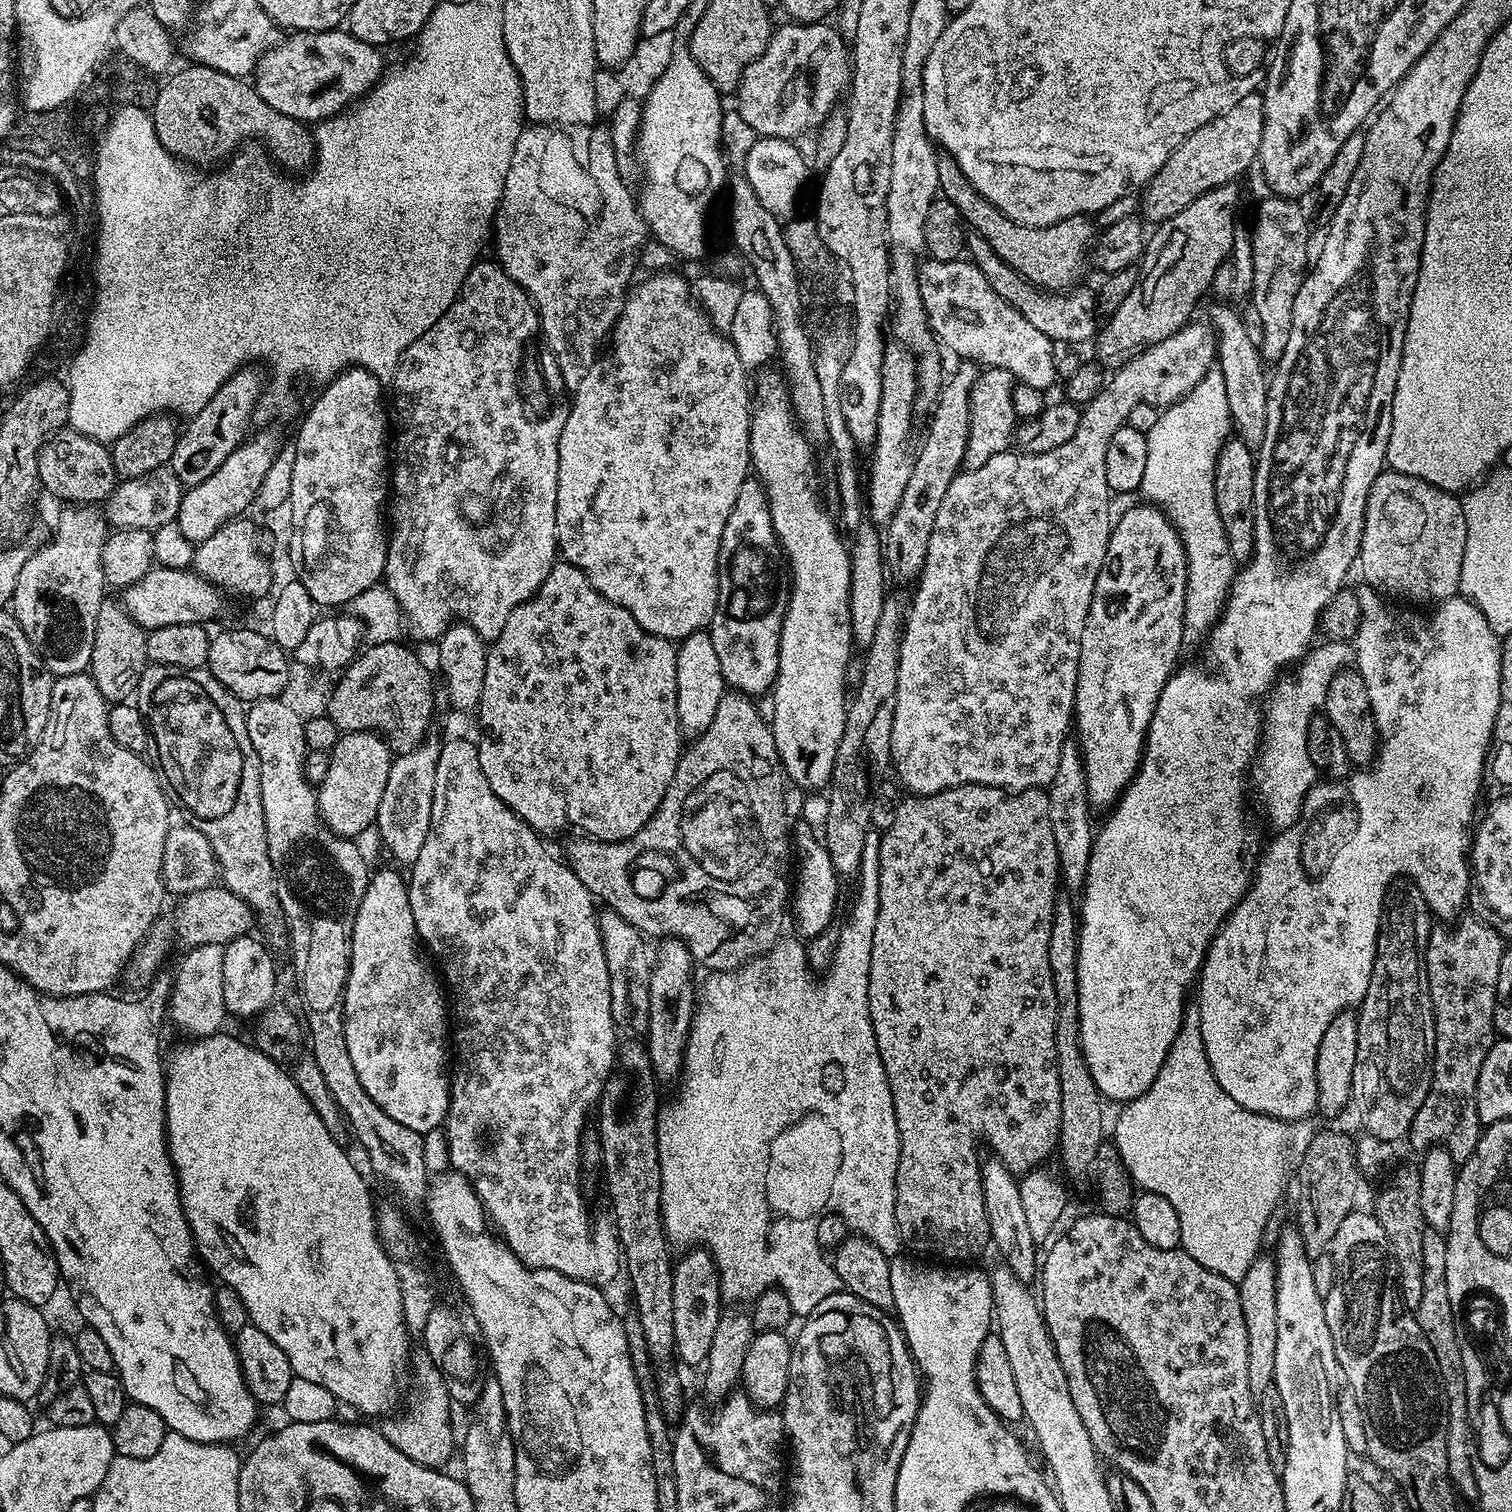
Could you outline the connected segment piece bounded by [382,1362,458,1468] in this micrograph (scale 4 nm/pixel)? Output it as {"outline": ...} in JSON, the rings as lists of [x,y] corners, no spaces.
{"outline":[[[424,1362],[420,1368],[420,1389],[416,1396],[420,1401],[416,1404],[412,1416],[400,1416],[388,1418],[383,1421],[382,1431],[384,1437],[402,1454],[414,1458],[414,1462],[425,1464],[428,1468],[440,1468],[443,1460],[448,1460],[452,1456],[452,1451],[457,1451],[458,1440],[452,1437],[452,1432],[448,1429],[448,1412],[450,1407],[448,1391],[440,1383],[440,1374],[435,1371],[431,1363]]]}

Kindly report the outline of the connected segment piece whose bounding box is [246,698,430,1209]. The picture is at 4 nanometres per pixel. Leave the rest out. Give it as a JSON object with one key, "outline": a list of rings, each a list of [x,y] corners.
{"outline":[[[281,698],[255,701],[247,709],[246,715],[250,742],[254,742],[254,750],[260,763],[262,806],[266,818],[270,862],[276,867],[276,893],[280,899],[280,911],[290,929],[292,964],[300,971],[300,996],[304,999],[302,1016],[310,1037],[310,1054],[314,1062],[318,1062],[318,1070],[322,1070],[322,1078],[326,1078],[326,1086],[330,1086],[355,1139],[356,1136],[360,1139],[360,1144],[368,1155],[369,1166],[396,1191],[397,1198],[401,1200],[399,1203],[405,1209],[416,1208],[419,1204],[421,1207],[427,1201],[430,1183],[430,1171],[428,1172],[428,1164],[424,1161],[425,1137],[419,1132],[409,1130],[407,1126],[402,1126],[402,1122],[394,1122],[394,1118],[390,1118],[390,1114],[386,1114],[386,1110],[382,1110],[382,1106],[378,1106],[378,1102],[370,1098],[366,1086],[362,1086],[362,1081],[358,1078],[358,1070],[354,1070],[350,1050],[346,1047],[344,987],[350,974],[354,918],[358,914],[358,906],[362,906],[362,894],[366,894],[370,875],[369,861],[362,858],[355,839],[330,831],[320,816],[317,789],[304,773],[304,760],[309,754],[304,737],[305,719],[294,714]]]}

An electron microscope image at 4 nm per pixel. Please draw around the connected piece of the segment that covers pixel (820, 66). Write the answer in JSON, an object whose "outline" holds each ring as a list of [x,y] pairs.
{"outline":[[[828,22],[787,23],[773,31],[764,53],[746,68],[734,96],[740,99],[738,111],[754,126],[757,137],[795,141],[796,136],[815,133],[837,107],[836,99],[849,91],[852,62],[845,37]]]}

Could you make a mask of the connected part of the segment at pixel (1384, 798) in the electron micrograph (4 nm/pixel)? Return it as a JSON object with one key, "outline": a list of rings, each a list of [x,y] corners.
{"outline":[[[1367,586],[1359,589],[1361,616],[1360,625],[1354,637],[1354,664],[1360,677],[1366,682],[1370,694],[1370,706],[1376,719],[1378,751],[1374,766],[1344,779],[1325,779],[1317,782],[1306,794],[1300,819],[1290,828],[1283,828],[1269,844],[1261,860],[1254,868],[1252,885],[1248,893],[1238,902],[1238,906],[1225,918],[1223,926],[1216,932],[1212,945],[1204,959],[1198,977],[1200,997],[1200,1025],[1202,1042],[1206,1042],[1206,1058],[1214,1078],[1238,1106],[1263,1116],[1273,1116],[1275,1120],[1306,1120],[1317,1111],[1318,1078],[1316,1077],[1316,1059],[1318,1042],[1330,1022],[1340,1012],[1355,1009],[1364,1001],[1368,989],[1368,979],[1372,973],[1372,963],[1376,957],[1376,939],[1380,933],[1380,918],[1384,911],[1386,886],[1401,876],[1412,880],[1422,890],[1428,903],[1428,910],[1433,917],[1448,922],[1459,917],[1468,900],[1468,880],[1470,884],[1470,829],[1473,827],[1472,811],[1476,808],[1476,795],[1480,792],[1480,779],[1486,776],[1486,757],[1492,742],[1492,727],[1496,723],[1500,705],[1500,645],[1501,637],[1486,622],[1478,606],[1457,594],[1449,600],[1441,600],[1434,610],[1403,612],[1400,608],[1391,608],[1389,601],[1374,588]]]}

